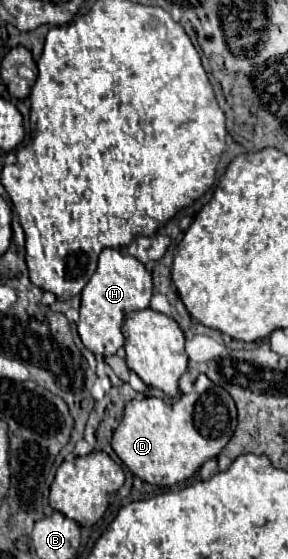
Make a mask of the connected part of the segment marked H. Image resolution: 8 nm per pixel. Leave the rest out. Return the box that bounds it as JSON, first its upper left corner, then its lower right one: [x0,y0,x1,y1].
[77,249,153,357]

